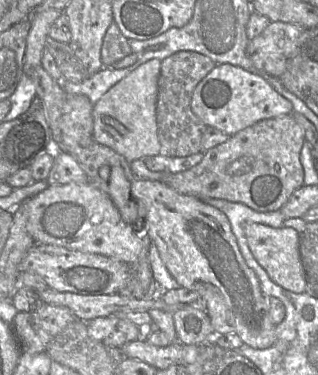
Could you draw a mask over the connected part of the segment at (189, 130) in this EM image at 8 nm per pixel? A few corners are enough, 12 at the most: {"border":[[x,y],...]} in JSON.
{"border":[[194,51],[161,61],[156,106],[160,153],[202,149],[193,113],[198,83],[217,64]]}

